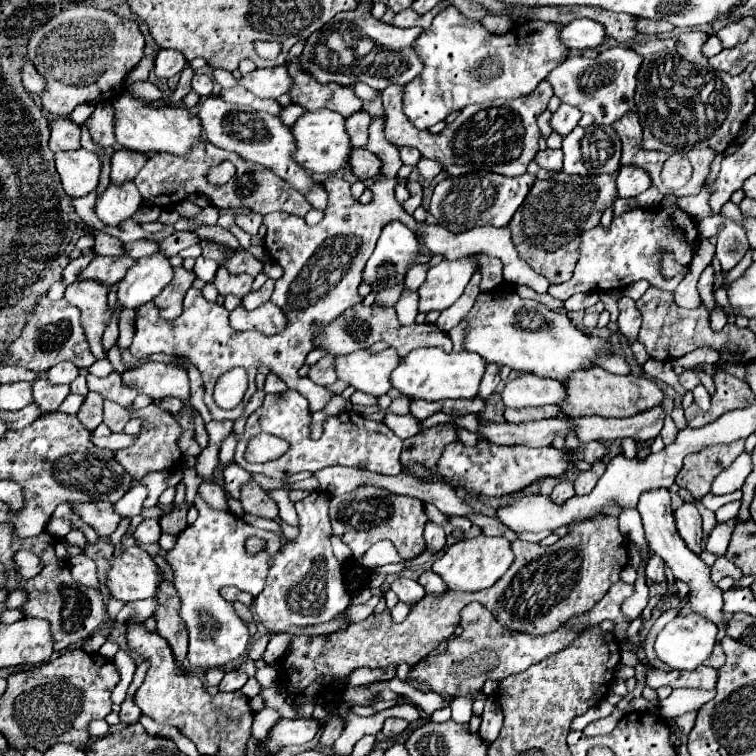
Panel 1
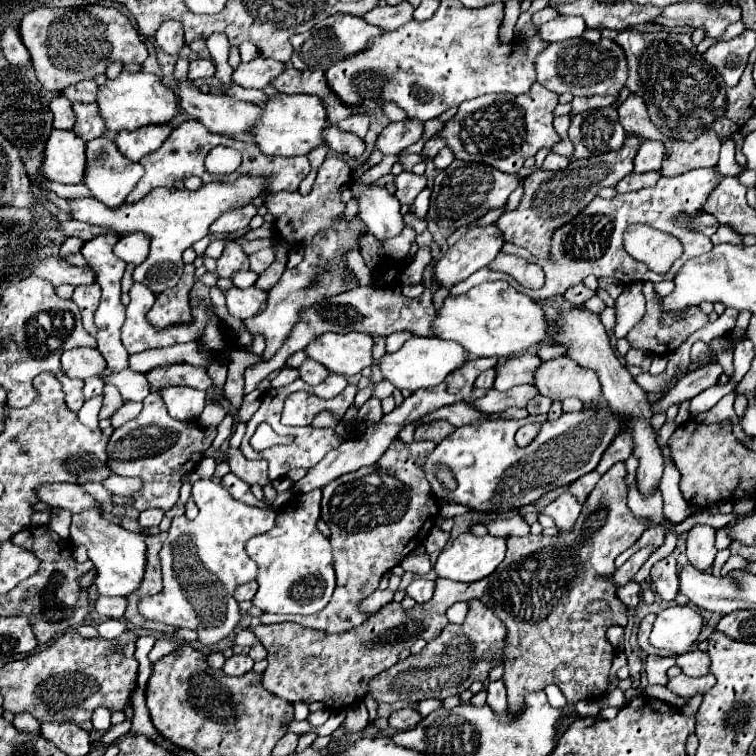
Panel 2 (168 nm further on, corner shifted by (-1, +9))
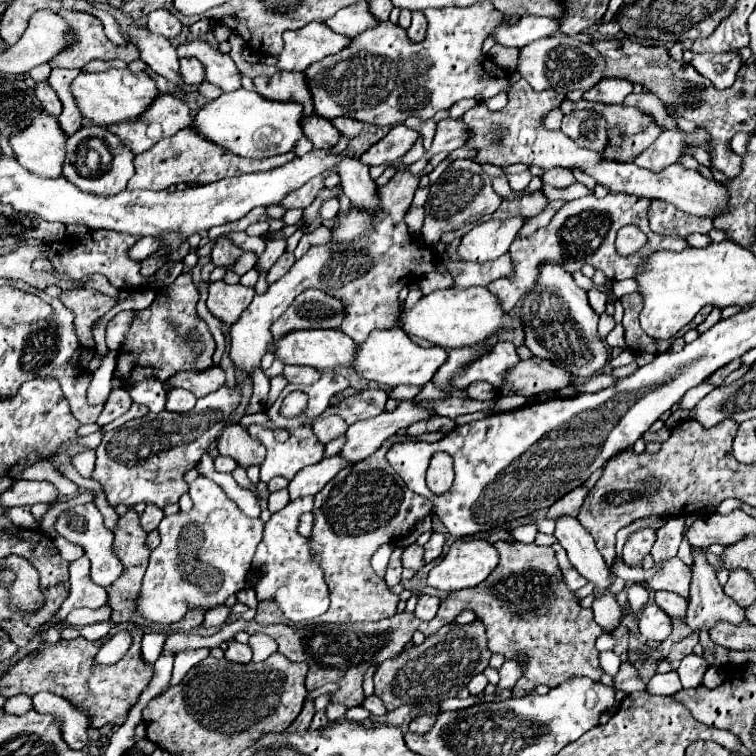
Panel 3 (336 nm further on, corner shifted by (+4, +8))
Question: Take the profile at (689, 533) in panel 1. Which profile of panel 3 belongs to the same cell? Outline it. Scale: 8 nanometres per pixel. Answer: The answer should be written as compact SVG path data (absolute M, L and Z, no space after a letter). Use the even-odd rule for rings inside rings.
M692 548L692 584L686 622L694 632L700 632L700 628L712 628L718 620L740 624L746 620L744 608L722 592L716 572L708 564L704 550Z

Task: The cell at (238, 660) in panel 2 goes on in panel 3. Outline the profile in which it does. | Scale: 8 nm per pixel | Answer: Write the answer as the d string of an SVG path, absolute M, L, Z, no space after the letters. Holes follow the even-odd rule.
M236 640L228 642L228 650L224 652L224 658L228 662L236 662L236 664L246 664L252 660L252 648L248 644L240 644Z

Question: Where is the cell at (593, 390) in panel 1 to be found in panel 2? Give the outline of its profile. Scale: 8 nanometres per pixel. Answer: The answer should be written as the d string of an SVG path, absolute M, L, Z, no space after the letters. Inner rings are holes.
M557 357L541 363L535 369L533 385L541 395L553 401L577 397L585 405L591 405L601 395L601 383L595 371L587 371L579 367L569 357Z

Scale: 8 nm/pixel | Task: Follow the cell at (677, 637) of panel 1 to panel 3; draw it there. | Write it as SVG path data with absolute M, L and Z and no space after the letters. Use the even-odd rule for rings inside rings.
M648 604L644 612L640 612L638 626L644 638L656 642L662 642L672 634L672 618L666 616L666 612L662 612L656 604Z

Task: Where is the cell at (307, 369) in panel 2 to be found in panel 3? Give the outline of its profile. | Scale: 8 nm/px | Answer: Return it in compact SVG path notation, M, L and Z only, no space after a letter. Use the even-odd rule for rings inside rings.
M284 366L282 374L292 384L314 384L320 380L320 372L310 366Z

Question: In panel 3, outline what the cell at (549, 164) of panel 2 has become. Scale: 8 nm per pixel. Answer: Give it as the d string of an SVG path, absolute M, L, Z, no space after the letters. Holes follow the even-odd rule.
M550 168L550 170L544 170L542 174L542 182L544 184L550 184L554 188L568 188L570 184L574 184L574 176L570 170L566 168Z

